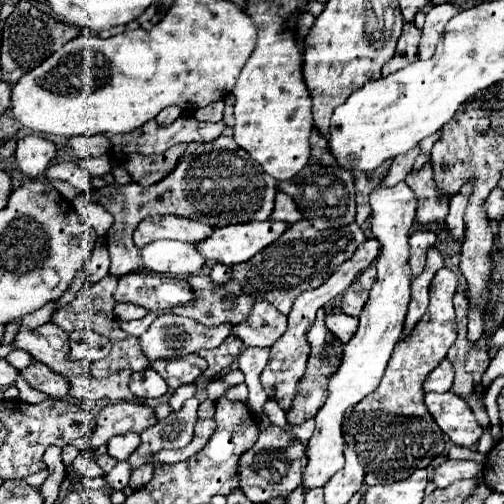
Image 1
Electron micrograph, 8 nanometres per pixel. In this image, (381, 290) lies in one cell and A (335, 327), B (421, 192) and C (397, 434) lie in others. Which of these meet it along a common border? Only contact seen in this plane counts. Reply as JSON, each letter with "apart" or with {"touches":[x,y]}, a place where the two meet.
{"A":{"touches":[353,333]},"B":{"touches":[415,198]},"C":{"touches":[382,375]}}

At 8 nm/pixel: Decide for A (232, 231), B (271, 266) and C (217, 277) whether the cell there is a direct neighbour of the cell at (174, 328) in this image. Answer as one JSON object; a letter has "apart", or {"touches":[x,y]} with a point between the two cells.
{"A":"apart","B":{"touches":[197,321]},"C":"apart"}

